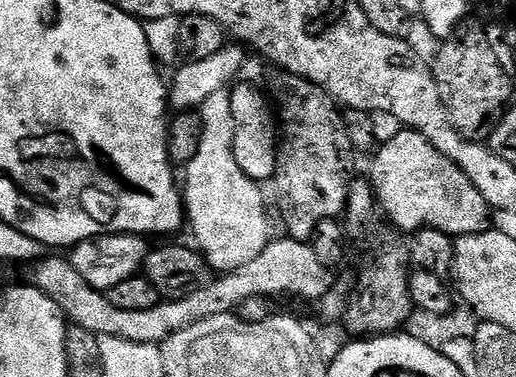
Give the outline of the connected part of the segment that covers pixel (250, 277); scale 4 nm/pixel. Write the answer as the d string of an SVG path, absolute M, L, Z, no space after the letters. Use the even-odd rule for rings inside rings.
M287 237L269 241L266 249L262 249L262 253L258 253L258 257L250 261L250 265L237 271L217 274L211 283L203 284L194 293L183 295L180 299L162 301L154 305L154 309L118 309L110 305L107 294L91 287L86 277L82 277L82 273L78 273L78 269L74 269L74 265L67 258L41 258L31 264L30 271L31 286L46 293L46 297L50 297L50 301L58 305L69 324L90 329L90 333L99 336L109 335L125 341L157 345L165 343L174 333L190 329L190 325L198 325L198 321L233 314L238 305L242 305L242 301L249 297L293 295L296 299L318 301L332 288L334 282L333 272L318 261L312 245Z

